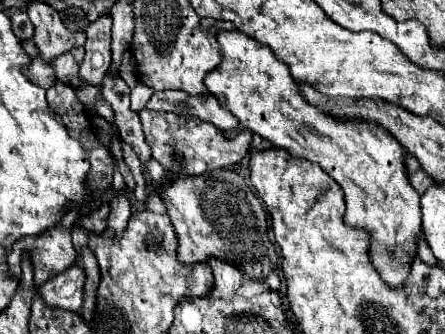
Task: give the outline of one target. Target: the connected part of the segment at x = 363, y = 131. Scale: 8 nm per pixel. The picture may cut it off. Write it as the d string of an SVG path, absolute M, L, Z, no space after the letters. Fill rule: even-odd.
M237 30L223 32L223 34L219 34L217 40L221 44L223 60L215 70L211 70L211 74L207 74L205 86L219 100L219 104L223 108L231 110L239 118L241 126L246 128L241 128L239 124L237 131L224 133L225 136L233 139L239 132L247 131L249 128L255 134L271 140L277 148L285 148L291 154L295 154L297 158L305 158L309 162L319 164L341 186L341 190L345 194L345 206L347 206L345 222L349 226L359 226L359 228L365 228L371 232L371 262L373 262L373 266L377 266L377 270L381 272L381 278L391 288L399 288L403 284L403 280L407 280L409 264L417 256L415 242L421 232L421 212L419 212L421 198L419 198L419 194L415 194L415 190L411 190L411 184L407 182L407 174L403 170L403 148L399 146L399 142L395 142L395 138L391 138L391 134L375 122L365 122L363 118L345 118L345 116L335 118L331 112L327 114L325 110L307 104L299 86L295 84L293 76L289 74L287 64L277 60L269 46L259 44L253 38L249 38Z

